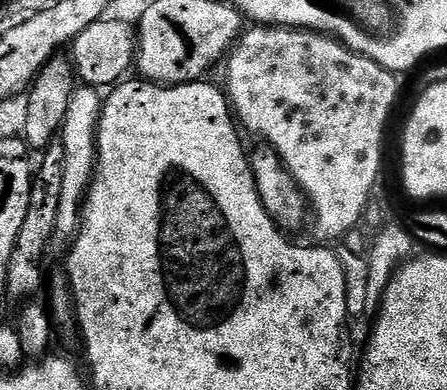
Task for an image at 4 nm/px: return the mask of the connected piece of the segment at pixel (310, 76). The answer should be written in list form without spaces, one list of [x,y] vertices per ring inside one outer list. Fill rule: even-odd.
[[[247,27],[225,61],[224,91],[237,123],[255,132],[262,139],[259,141],[278,155],[301,188],[312,220],[314,216],[314,232],[322,239],[319,241],[330,242],[326,240],[348,235],[361,222],[370,204],[370,195],[382,172],[382,139],[390,111],[398,100],[399,77],[324,33],[305,28]]]

